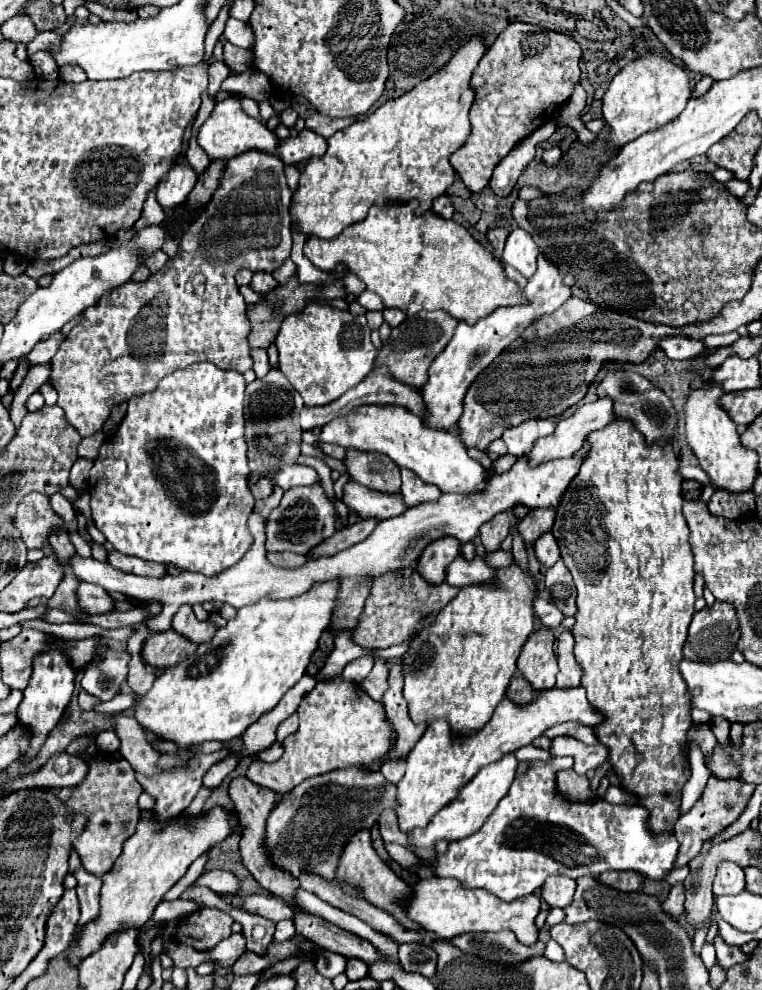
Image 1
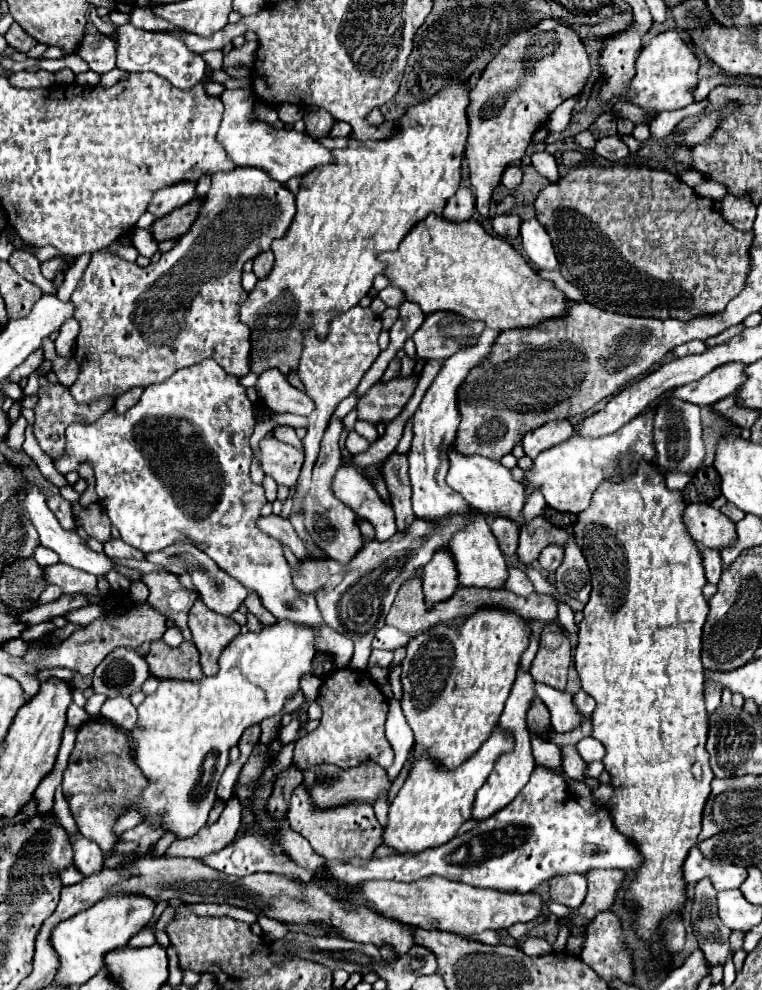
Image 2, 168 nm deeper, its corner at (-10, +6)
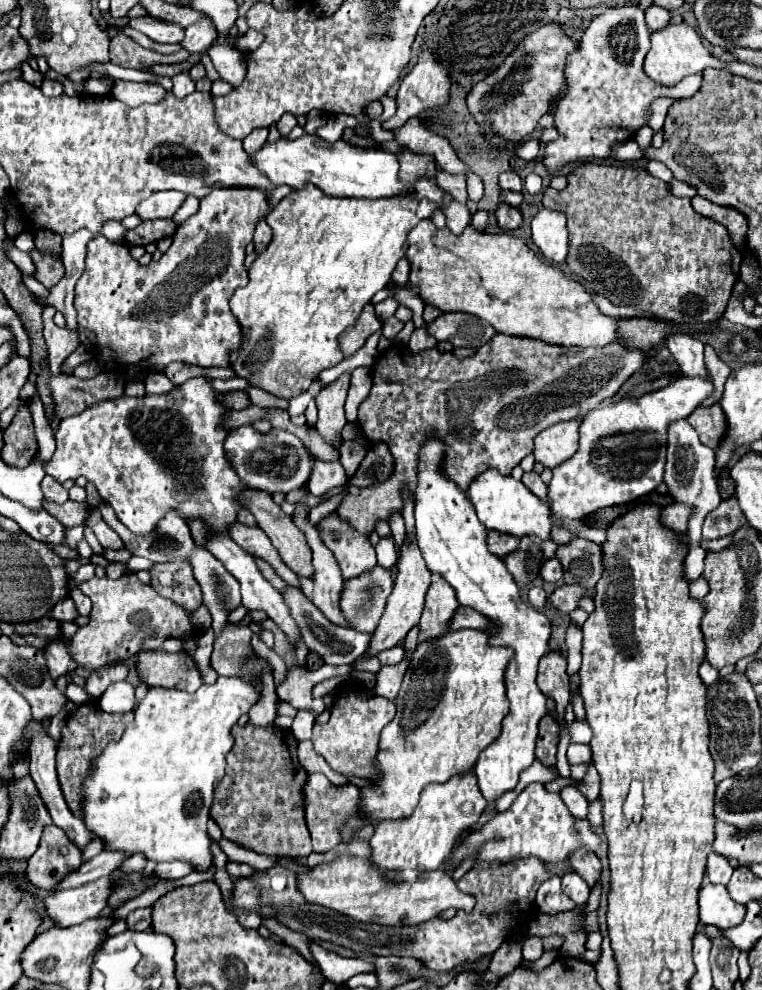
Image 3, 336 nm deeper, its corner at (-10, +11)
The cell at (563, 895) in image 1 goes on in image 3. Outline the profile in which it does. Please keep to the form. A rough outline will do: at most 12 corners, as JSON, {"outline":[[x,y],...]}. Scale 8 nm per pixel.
{"outline":[[578,873],[562,875],[562,891],[584,905],[590,887]]}

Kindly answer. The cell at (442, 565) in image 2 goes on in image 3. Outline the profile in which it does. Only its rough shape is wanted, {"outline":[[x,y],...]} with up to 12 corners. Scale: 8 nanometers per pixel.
{"outline":[[432,577],[420,619],[418,641],[448,633],[456,593]]}

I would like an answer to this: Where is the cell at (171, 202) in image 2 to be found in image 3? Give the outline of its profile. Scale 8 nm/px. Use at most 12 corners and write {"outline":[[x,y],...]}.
{"outline":[[154,191],[136,215],[142,221],[170,219],[184,203],[180,191]]}

